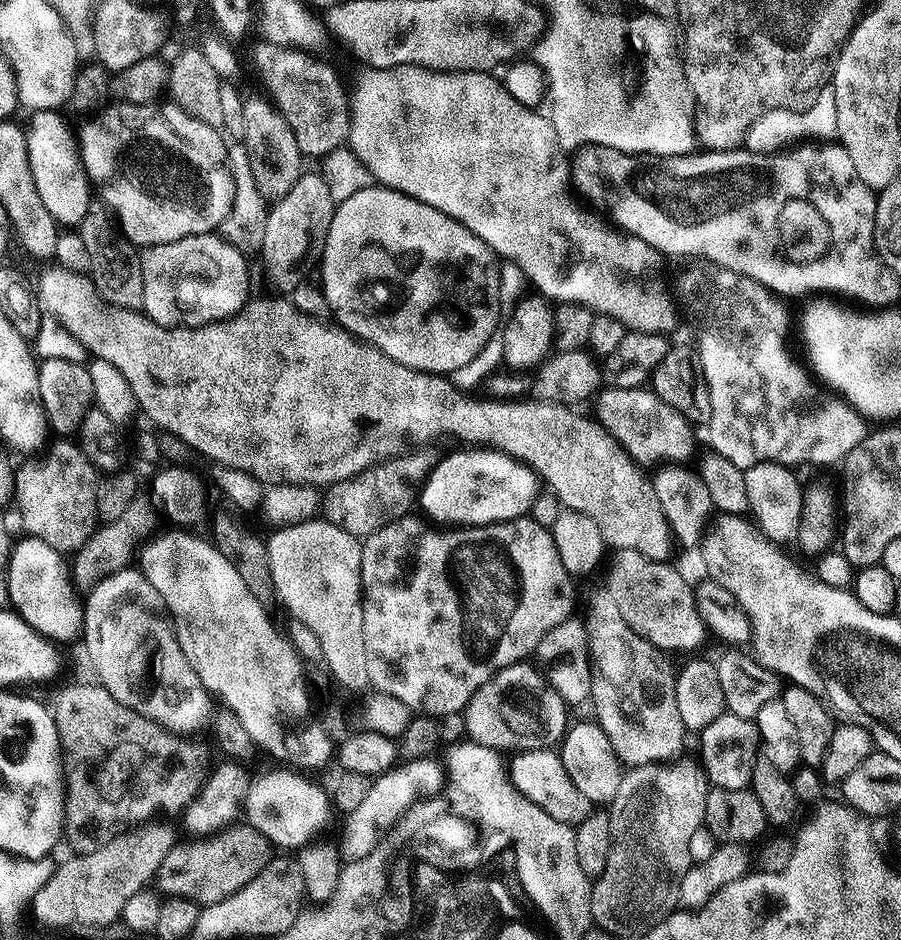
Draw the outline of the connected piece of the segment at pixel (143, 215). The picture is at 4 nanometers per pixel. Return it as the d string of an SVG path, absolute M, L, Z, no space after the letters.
M112 102L109 108L101 107L95 114L89 115L89 120L81 126L80 134L78 133L80 161L84 163L84 172L88 175L91 187L94 189L95 195L96 192L100 195L97 196L99 203L103 204L112 213L124 239L129 240L133 246L165 244L166 242L174 242L178 238L197 236L203 232L215 233L223 225L224 219L230 214L230 210L232 209L234 186L232 185L232 172L228 169L228 144L222 135L221 129L212 128L206 122L191 117L186 110L180 108L176 103L160 103L130 104Z

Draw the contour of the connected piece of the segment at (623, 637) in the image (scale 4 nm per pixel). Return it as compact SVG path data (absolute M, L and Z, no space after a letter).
M627 630L620 632L596 632L588 634L588 657L592 663L592 695L590 705L596 711L595 723L610 738L614 754L618 754L621 765L628 768L644 767L647 764L665 764L675 761L684 748L686 730L678 715L678 701L674 698L676 672L674 664L660 648L656 648L646 638Z

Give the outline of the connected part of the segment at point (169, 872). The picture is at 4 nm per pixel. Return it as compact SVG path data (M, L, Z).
M236 822L212 836L189 839L189 844L175 843L166 858L162 858L162 866L158 866L155 891L165 897L199 906L230 898L230 894L242 890L242 886L246 886L246 882L250 882L254 875L252 840L254 841L252 827L246 822Z

